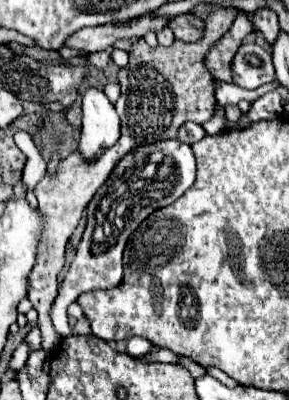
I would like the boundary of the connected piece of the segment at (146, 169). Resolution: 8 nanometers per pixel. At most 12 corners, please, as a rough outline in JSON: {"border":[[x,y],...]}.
{"border":[[176,139],[128,153],[88,205],[52,305],[62,337],[84,291],[122,281],[130,235],[196,177]]}

